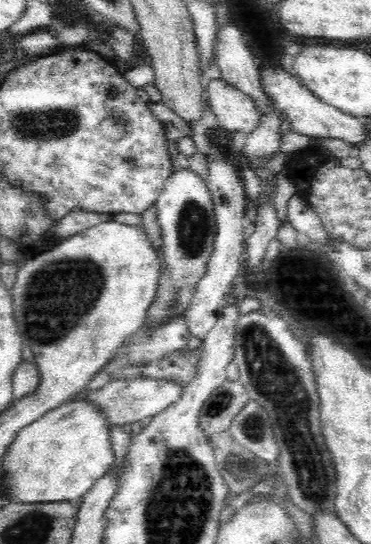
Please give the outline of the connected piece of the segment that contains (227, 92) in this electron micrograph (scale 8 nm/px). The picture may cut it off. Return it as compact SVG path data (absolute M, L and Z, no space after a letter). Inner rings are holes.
M222 78L205 86L209 108L224 130L246 132L248 135L255 131L263 114L245 92L226 83Z

